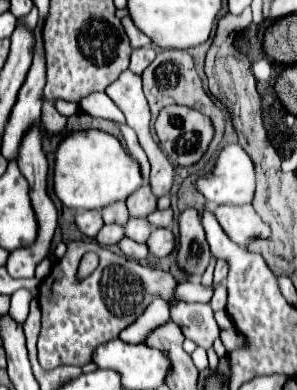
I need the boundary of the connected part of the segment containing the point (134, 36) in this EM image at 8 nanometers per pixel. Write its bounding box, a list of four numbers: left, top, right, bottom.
[122,16,152,48]

